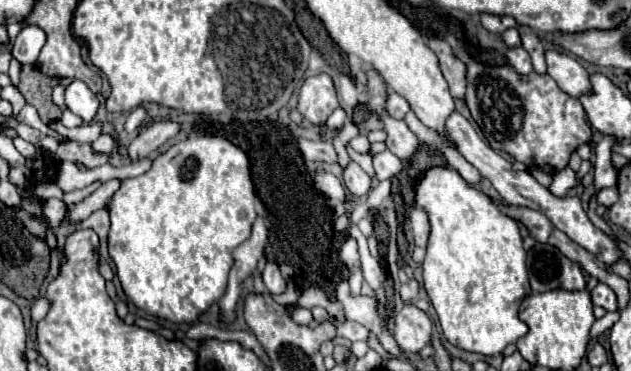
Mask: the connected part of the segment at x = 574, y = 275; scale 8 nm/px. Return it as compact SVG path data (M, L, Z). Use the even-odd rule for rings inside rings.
M535 244L527 252L527 268L533 292L549 292L559 288L575 292L585 288L581 266L549 244Z

